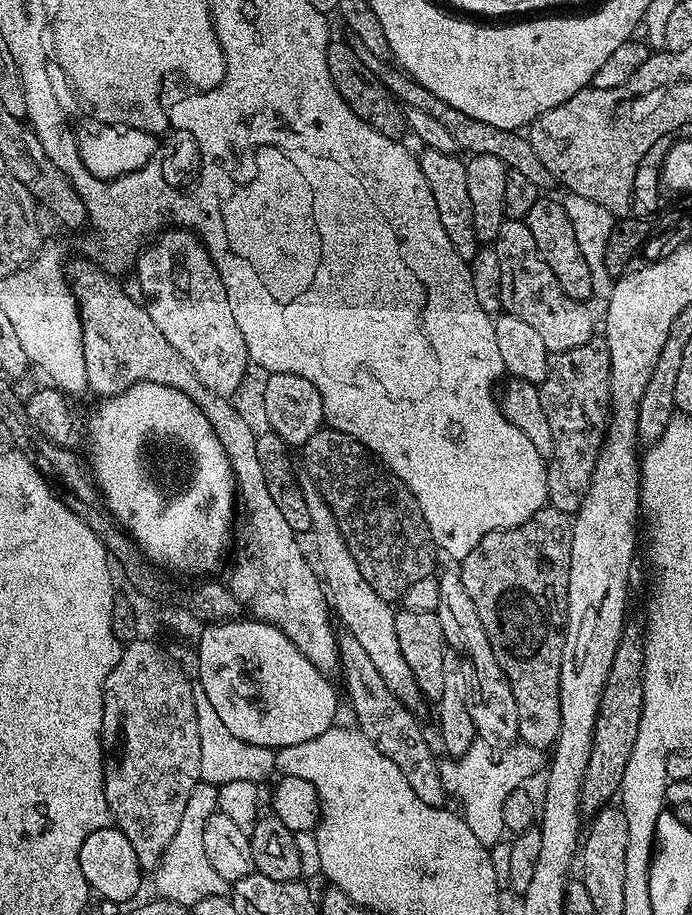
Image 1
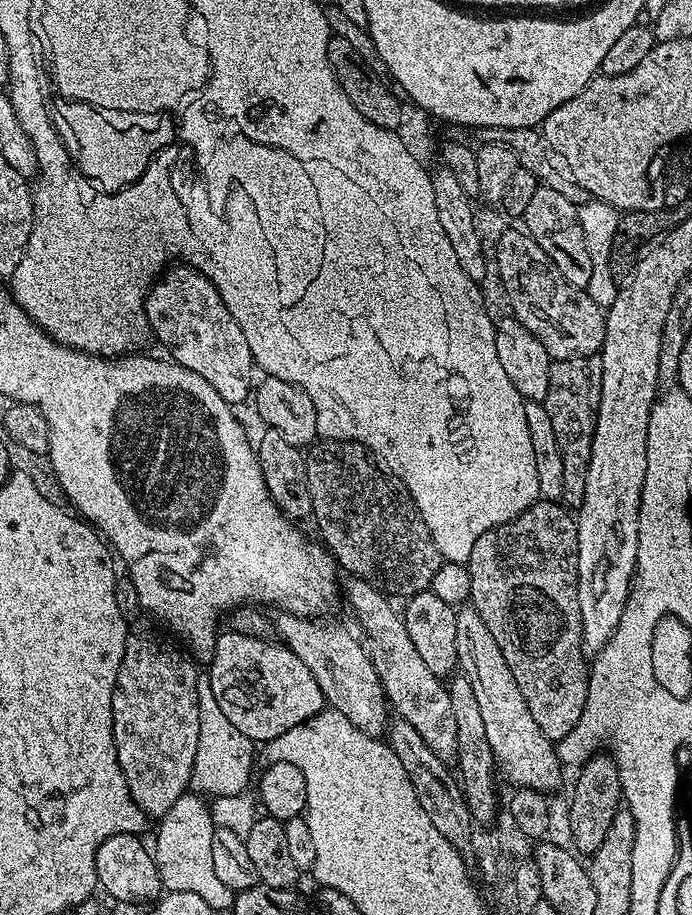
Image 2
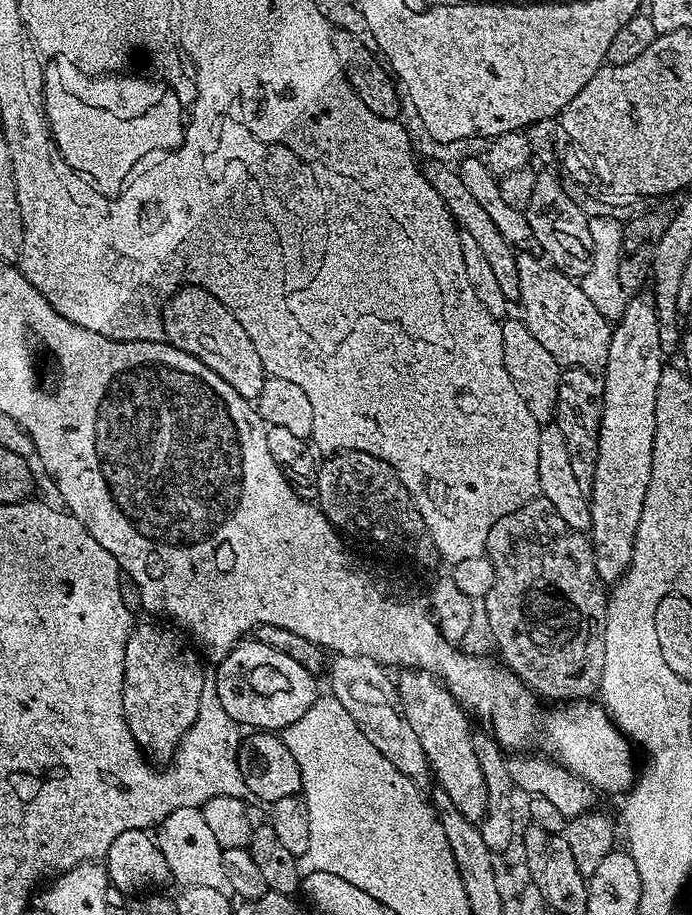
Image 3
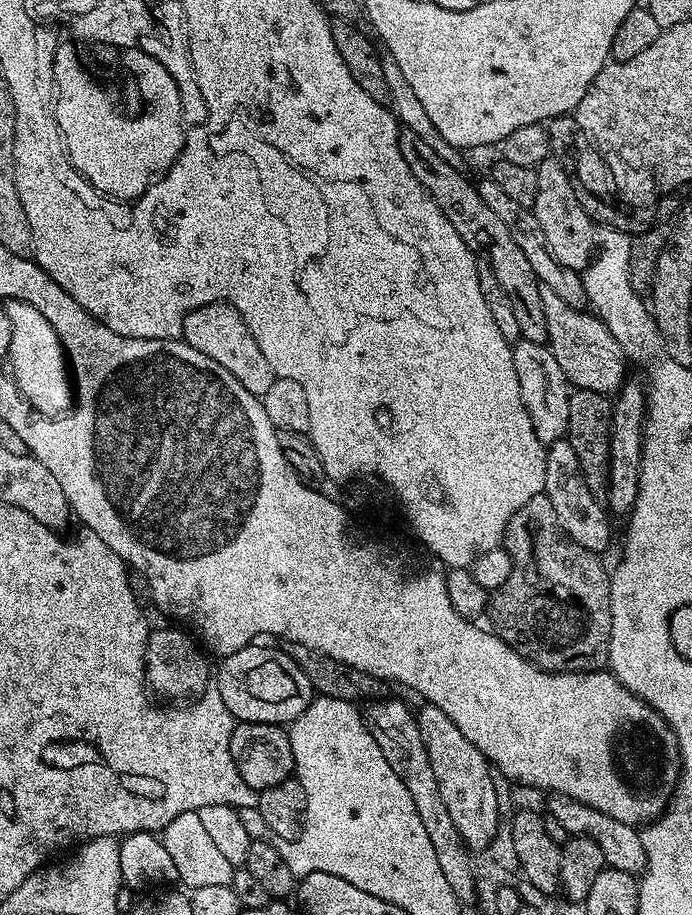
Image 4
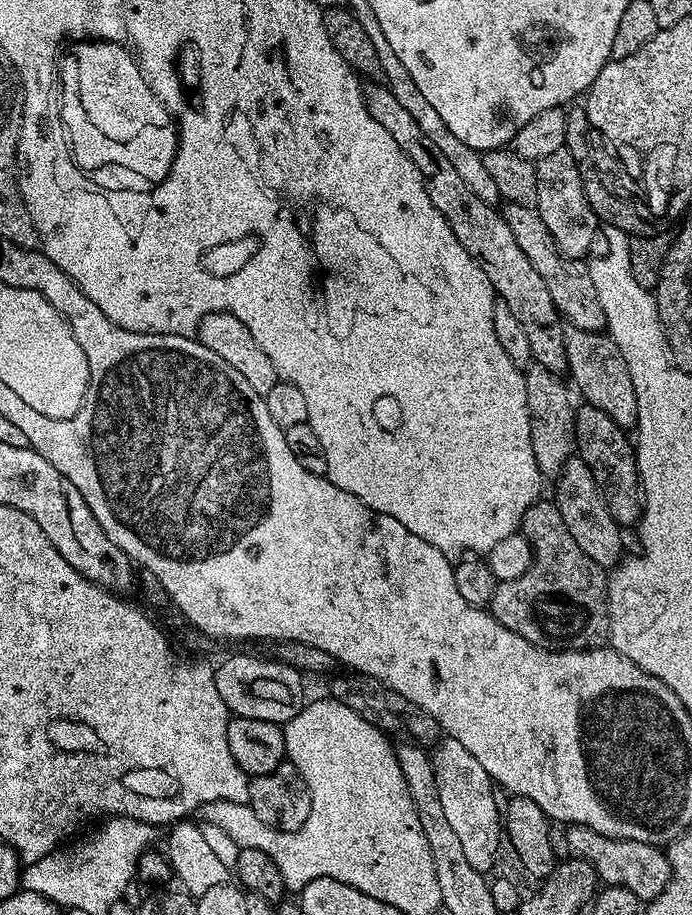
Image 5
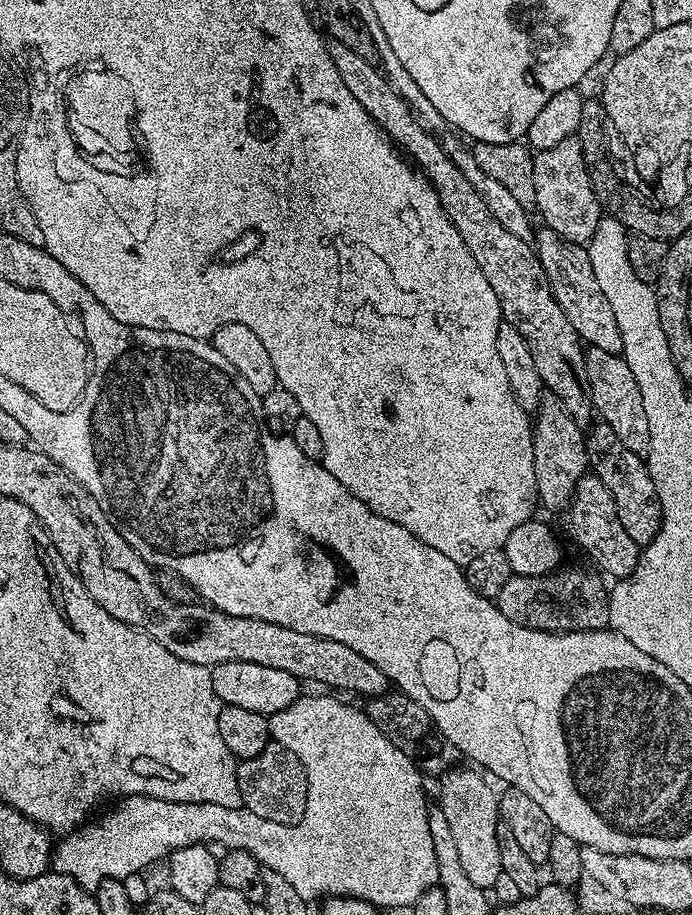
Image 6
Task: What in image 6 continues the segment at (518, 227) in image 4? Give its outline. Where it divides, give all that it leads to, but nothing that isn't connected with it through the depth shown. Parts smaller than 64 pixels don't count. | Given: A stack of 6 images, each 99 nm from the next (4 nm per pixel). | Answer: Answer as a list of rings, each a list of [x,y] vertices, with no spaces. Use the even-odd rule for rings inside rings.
[[[543,226],[535,229],[534,247],[538,262],[542,262],[542,270],[546,270],[546,278],[550,282],[554,298],[558,306],[562,306],[566,319],[570,326],[574,326],[581,341],[588,348],[623,353],[618,321],[614,319],[610,302],[606,302],[606,294],[602,294],[602,286],[598,286],[598,278],[594,278],[594,266],[590,266],[587,247],[570,242],[562,238],[562,234],[554,234],[554,230]]]

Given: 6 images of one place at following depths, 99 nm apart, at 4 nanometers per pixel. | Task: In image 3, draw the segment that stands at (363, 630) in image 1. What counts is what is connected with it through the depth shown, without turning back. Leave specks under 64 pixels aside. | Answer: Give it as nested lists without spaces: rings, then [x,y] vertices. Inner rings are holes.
[[[404,670],[399,675],[395,677],[395,682],[398,698],[402,702],[402,714],[406,714],[422,750],[426,750],[428,767],[435,783],[443,792],[450,794],[450,802],[454,802],[462,818],[473,822],[483,820],[488,795],[486,782],[482,778],[482,766],[474,754],[474,728],[468,725],[468,713],[432,673]]]

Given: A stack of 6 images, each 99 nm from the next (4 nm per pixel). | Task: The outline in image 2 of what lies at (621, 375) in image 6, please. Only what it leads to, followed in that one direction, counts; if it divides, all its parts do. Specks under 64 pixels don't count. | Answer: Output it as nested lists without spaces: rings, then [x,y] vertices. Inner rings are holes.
[[[517,228],[501,234],[496,244],[496,260],[494,256],[494,268],[500,271],[508,304],[512,307],[509,308],[511,315],[546,346],[553,360],[597,355],[604,344],[605,309],[594,303],[585,289],[566,282],[546,250],[542,250],[527,231]]]

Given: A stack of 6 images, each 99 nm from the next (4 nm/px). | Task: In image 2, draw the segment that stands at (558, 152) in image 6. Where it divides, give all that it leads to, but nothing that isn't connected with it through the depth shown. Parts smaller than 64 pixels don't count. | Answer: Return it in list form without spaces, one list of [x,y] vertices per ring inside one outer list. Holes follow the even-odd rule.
[[[537,186],[530,206],[526,206],[522,217],[523,227],[528,235],[546,250],[546,254],[558,266],[558,270],[576,288],[587,289],[592,273],[592,255],[586,246],[586,234],[582,234],[580,209],[572,196],[558,194],[555,186]]]

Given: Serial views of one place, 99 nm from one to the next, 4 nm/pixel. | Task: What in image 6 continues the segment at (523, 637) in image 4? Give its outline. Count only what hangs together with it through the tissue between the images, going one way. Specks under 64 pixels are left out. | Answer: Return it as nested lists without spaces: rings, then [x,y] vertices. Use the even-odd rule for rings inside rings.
[[[568,568],[549,572],[547,576],[511,576],[494,598],[494,602],[510,618],[523,628],[543,632],[589,632],[608,627],[610,606],[609,585],[595,571],[583,572],[580,568]]]

